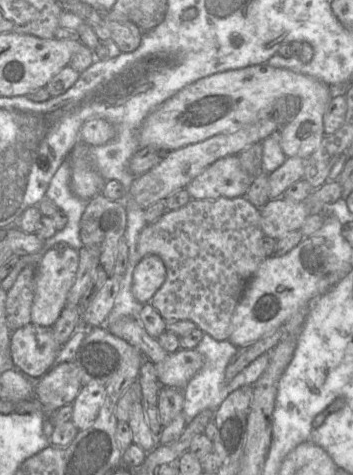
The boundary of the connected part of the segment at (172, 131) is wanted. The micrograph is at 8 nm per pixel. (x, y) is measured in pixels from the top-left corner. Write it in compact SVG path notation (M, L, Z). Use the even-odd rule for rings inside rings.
M267 63L215 73L185 86L144 119L139 146L171 152L198 143L270 117L277 100L287 95L300 98L301 107L296 117L278 132L279 144L286 157L308 158L325 136L323 116L333 98L331 87L314 77Z

